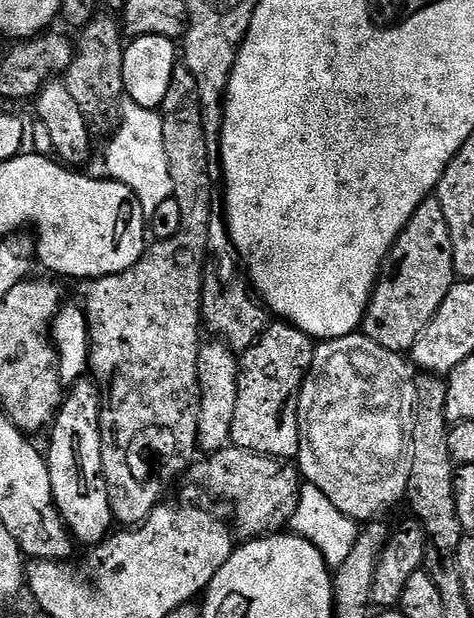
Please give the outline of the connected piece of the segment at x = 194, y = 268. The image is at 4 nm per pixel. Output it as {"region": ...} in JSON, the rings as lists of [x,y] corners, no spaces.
{"region":[[[178,63],[173,72],[171,87],[167,87],[167,99],[163,99],[159,110],[163,123],[164,146],[167,149],[168,166],[171,167],[171,178],[174,183],[173,198],[179,203],[181,212],[181,226],[173,237],[162,237],[154,240],[145,250],[145,254],[137,260],[127,271],[112,273],[106,277],[89,279],[81,289],[83,308],[88,316],[89,339],[91,342],[91,373],[98,386],[103,390],[101,399],[101,454],[103,455],[103,475],[107,483],[107,495],[111,499],[113,520],[121,527],[136,527],[146,521],[156,505],[162,504],[169,484],[176,477],[184,478],[188,474],[195,458],[199,453],[197,432],[199,431],[199,407],[201,406],[201,392],[199,391],[199,351],[203,344],[203,322],[201,320],[201,288],[203,279],[207,276],[207,258],[209,256],[209,232],[211,219],[215,216],[213,209],[213,161],[209,158],[211,143],[207,139],[207,131],[203,127],[201,114],[201,100],[199,99],[199,83],[195,83],[195,75],[188,66]]]}

